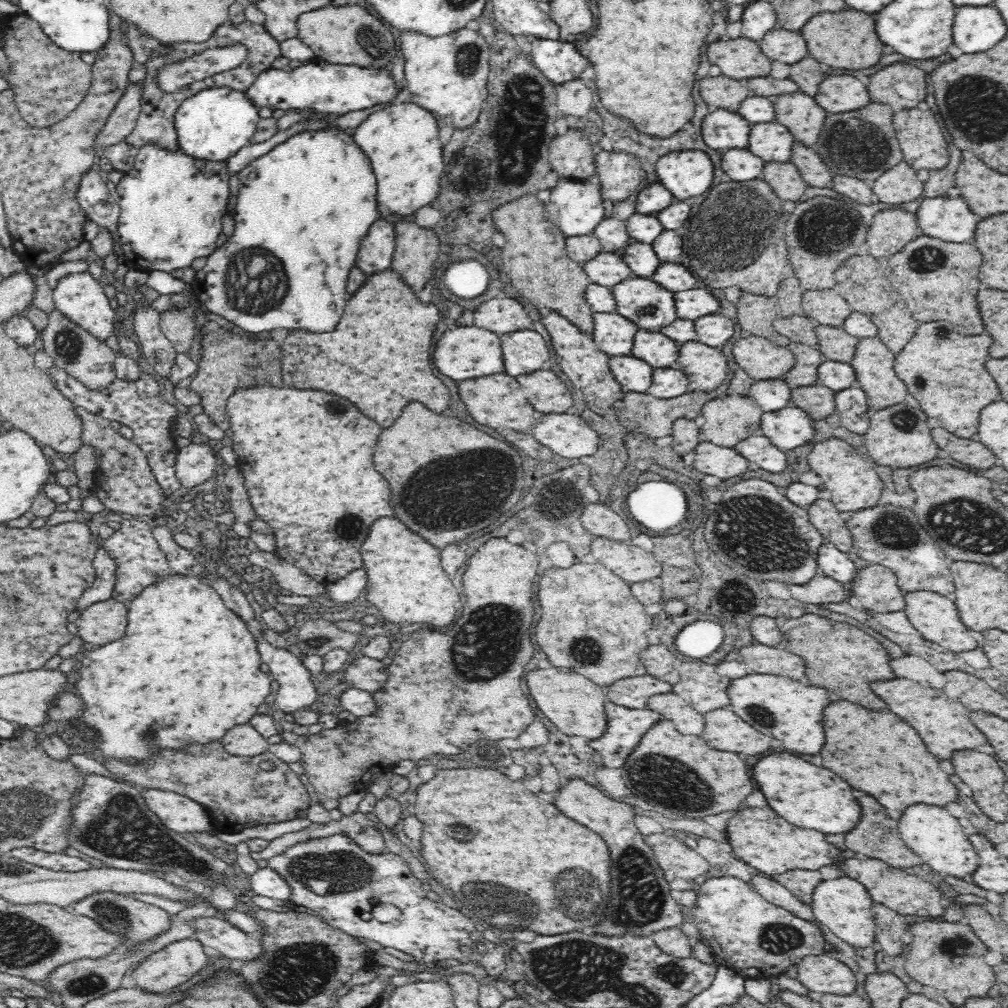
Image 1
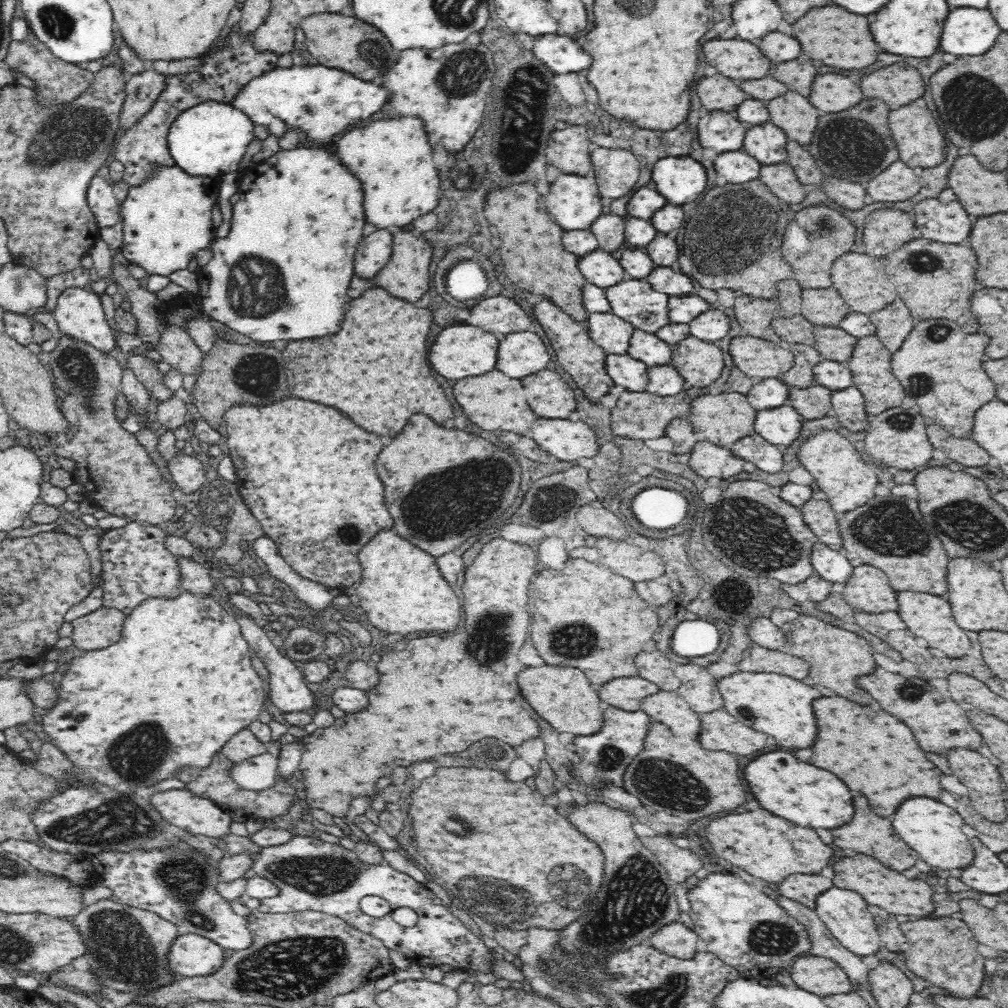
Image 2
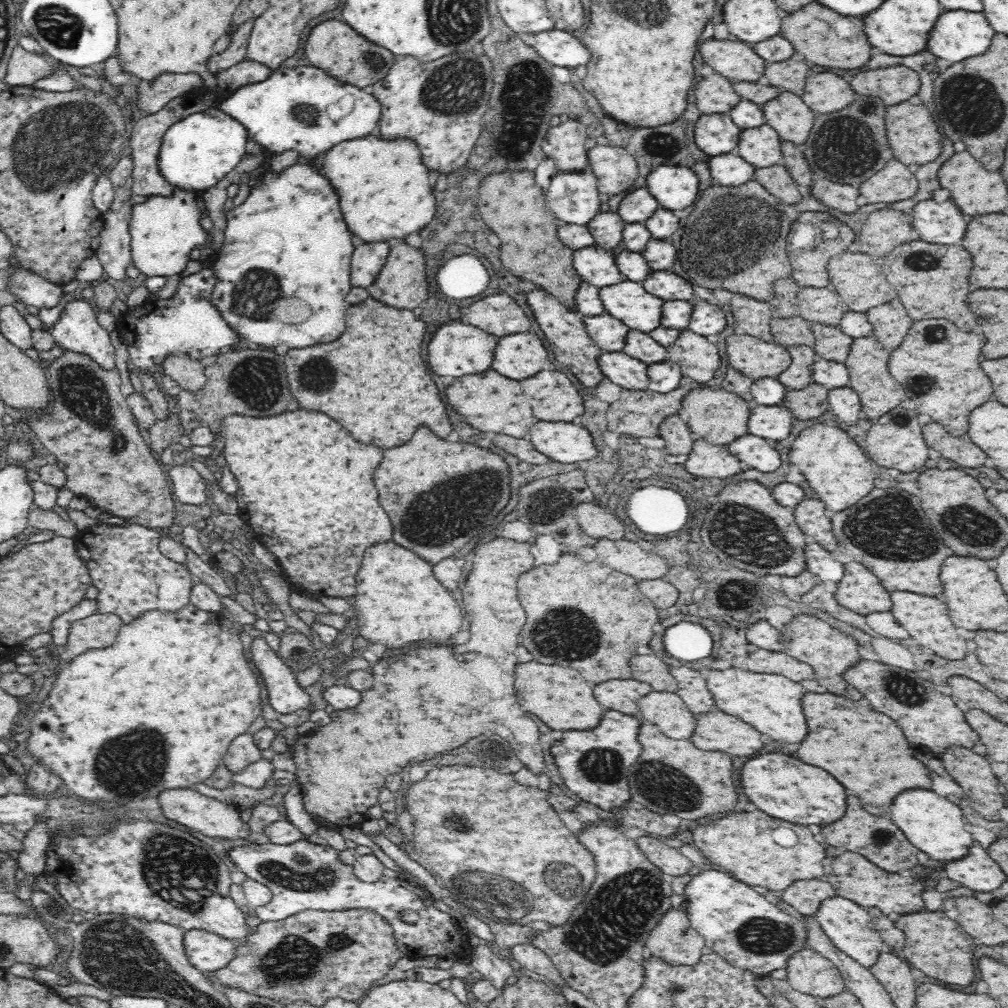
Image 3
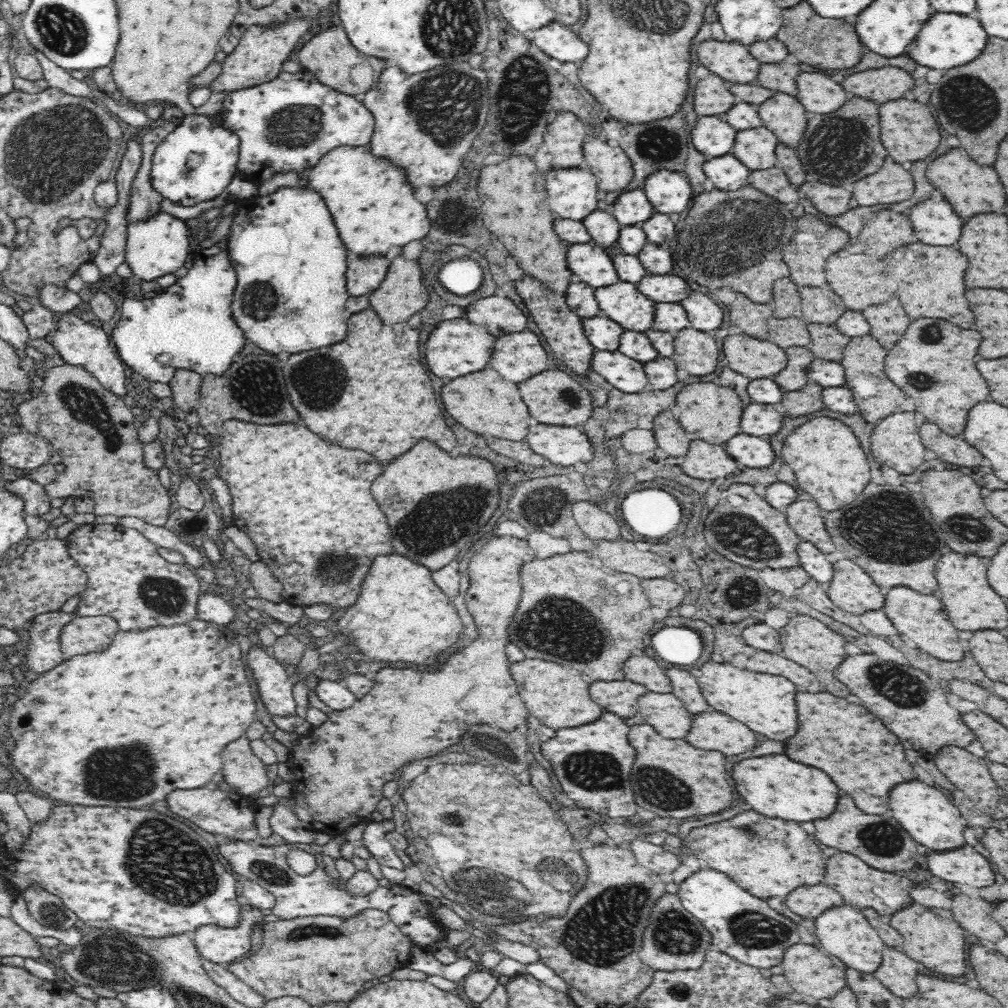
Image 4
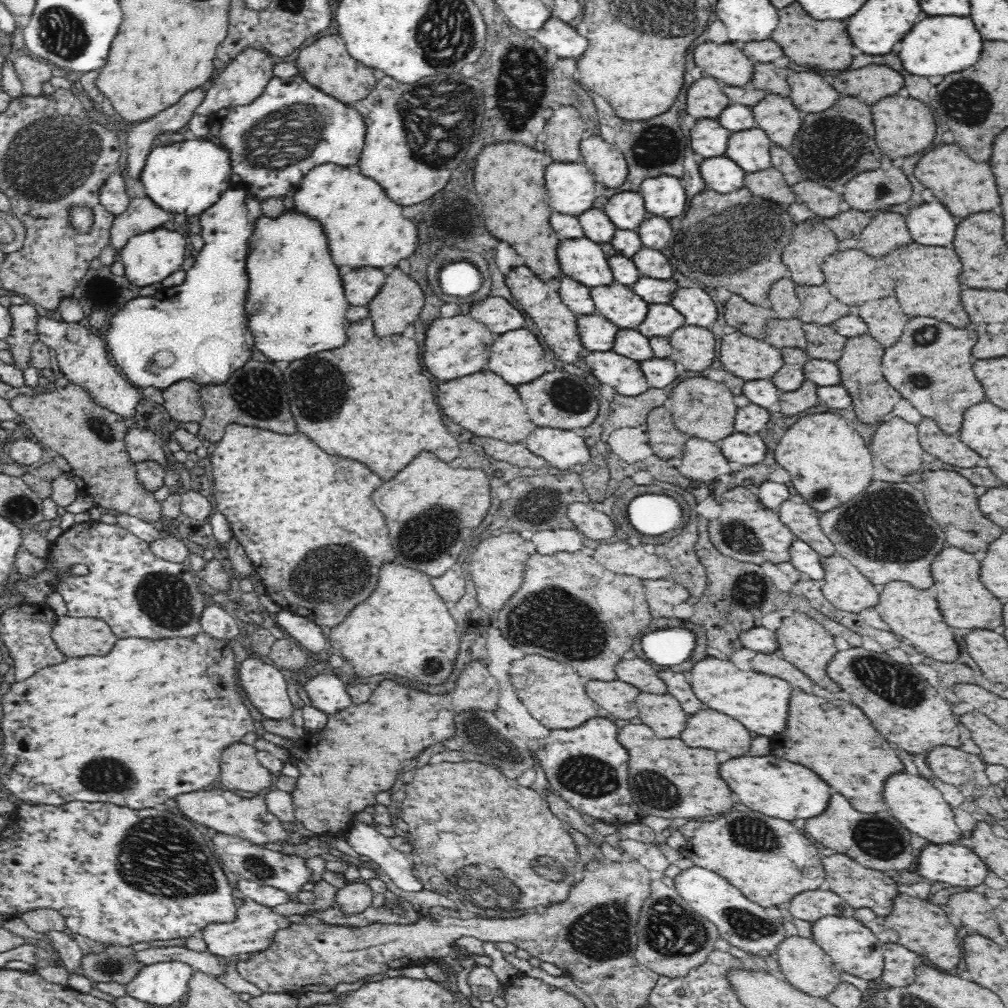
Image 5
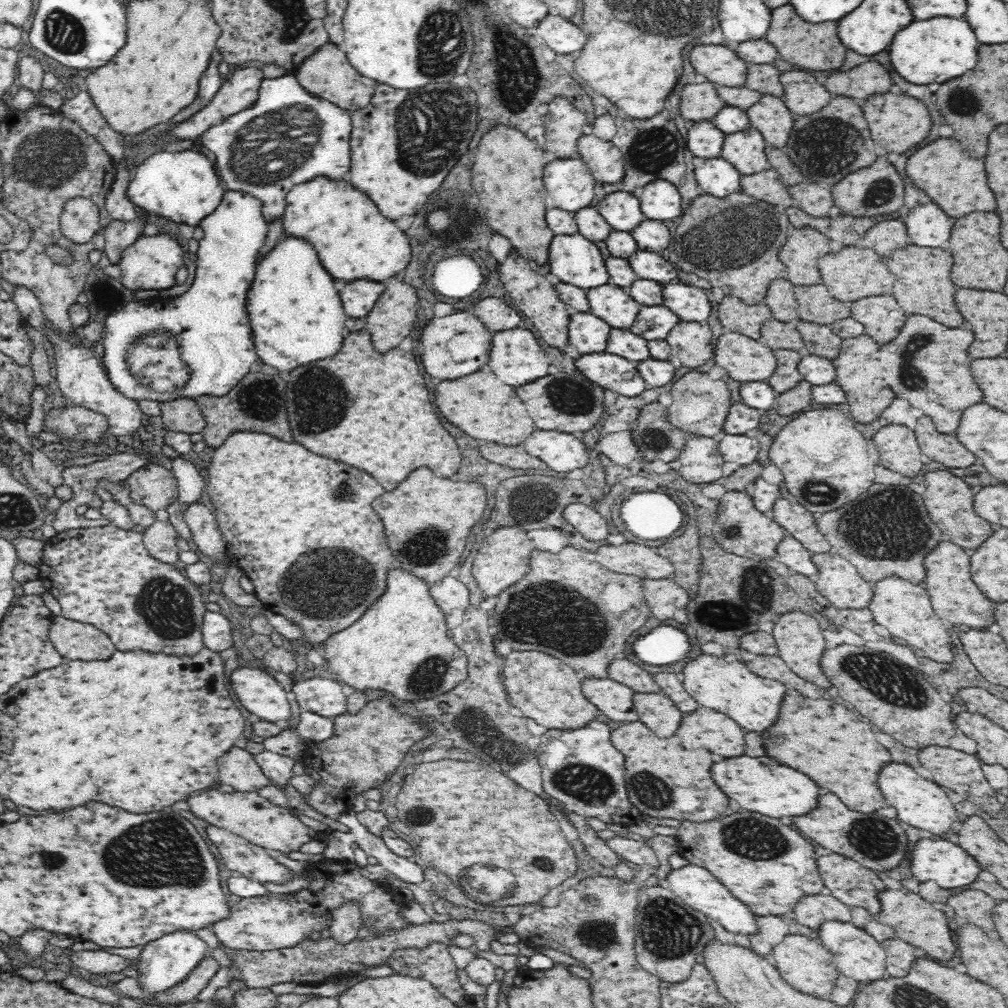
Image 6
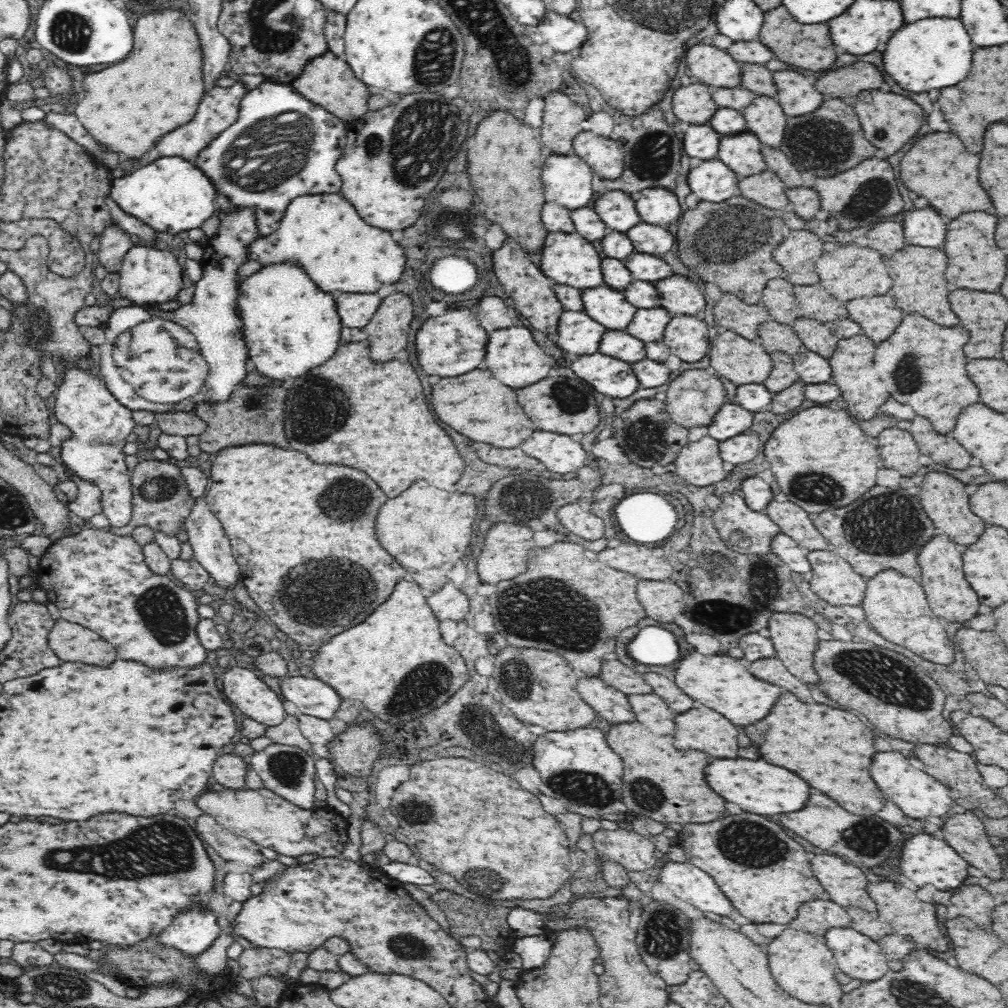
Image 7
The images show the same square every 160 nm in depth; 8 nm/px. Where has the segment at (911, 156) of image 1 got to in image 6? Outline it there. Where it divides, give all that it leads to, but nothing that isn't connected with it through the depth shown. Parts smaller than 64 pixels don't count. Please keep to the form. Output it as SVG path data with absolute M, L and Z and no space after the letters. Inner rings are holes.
M890 92L872 96L864 102L864 116L872 130L872 140L878 144L878 148L888 148L888 152L904 154L906 150L916 148L920 142L926 140L928 132L932 130L932 118L928 108L912 98L912 96L894 96Z

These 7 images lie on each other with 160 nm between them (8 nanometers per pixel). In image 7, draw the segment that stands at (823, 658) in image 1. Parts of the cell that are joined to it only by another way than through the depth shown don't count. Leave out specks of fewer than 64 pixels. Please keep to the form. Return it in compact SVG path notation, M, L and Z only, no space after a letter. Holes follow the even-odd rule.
M774 613L770 616L770 639L776 646L776 656L802 682L818 682L814 656L821 640L817 622L800 613Z

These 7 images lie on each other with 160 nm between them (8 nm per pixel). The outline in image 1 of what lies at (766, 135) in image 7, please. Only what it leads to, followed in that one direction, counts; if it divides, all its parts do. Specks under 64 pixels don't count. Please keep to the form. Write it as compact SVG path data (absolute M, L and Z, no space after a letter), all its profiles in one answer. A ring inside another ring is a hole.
M802 92L776 98L776 120L790 128L796 141L812 147L818 142L826 120L826 110Z

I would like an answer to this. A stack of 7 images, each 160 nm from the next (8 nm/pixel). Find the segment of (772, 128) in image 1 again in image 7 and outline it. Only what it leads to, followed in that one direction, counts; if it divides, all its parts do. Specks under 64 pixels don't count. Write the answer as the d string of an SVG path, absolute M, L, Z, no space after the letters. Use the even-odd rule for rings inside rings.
M752 132L721 137L717 158L739 177L754 176L768 170L762 154L762 142Z

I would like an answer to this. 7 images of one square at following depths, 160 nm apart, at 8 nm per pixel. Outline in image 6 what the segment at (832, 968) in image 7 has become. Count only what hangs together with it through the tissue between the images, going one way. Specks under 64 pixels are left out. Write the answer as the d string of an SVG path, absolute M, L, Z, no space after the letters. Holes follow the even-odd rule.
M789 935L774 947L772 952L776 961L775 968L782 978L799 992L818 998L827 998L835 986L840 973L833 963L833 956L821 944L819 938L809 938L801 935Z

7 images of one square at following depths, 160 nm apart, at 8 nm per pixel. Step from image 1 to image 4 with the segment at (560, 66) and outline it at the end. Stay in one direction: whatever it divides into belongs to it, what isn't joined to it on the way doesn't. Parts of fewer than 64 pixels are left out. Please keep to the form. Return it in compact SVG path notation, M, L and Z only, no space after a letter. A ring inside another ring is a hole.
M556 22L536 30L533 41L554 61L574 62L588 56L588 46L577 36L575 29Z

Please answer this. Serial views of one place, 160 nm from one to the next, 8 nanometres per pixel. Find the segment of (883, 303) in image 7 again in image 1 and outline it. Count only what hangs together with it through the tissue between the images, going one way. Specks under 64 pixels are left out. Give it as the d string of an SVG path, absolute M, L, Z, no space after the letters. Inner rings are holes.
M896 302L890 310L872 316L872 322L878 326L878 337L894 354L902 352L902 348L910 342L916 330L916 322L906 304Z

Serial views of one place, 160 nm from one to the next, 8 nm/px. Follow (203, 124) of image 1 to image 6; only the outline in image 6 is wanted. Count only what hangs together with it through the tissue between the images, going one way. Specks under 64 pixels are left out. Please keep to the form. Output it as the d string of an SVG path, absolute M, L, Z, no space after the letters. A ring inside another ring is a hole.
M192 148L172 152L160 150L136 167L134 179L128 184L128 197L150 216L162 216L176 223L196 226L222 202L226 184L216 172L216 164Z

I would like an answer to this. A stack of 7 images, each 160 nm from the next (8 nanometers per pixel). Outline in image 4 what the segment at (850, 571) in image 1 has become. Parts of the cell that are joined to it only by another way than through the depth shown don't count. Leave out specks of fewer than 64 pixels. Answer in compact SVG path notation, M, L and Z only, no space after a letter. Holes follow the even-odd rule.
M803 541L797 548L799 566L804 568L812 579L818 582L831 582L834 576L834 563L828 560L825 552L822 552L812 543Z

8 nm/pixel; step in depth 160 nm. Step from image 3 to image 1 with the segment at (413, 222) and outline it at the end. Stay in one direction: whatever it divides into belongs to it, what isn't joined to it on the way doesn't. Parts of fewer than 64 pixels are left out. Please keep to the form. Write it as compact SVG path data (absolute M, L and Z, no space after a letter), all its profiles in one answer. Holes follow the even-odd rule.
M408 103L390 104L372 112L355 128L354 138L372 158L378 176L378 200L396 214L412 215L439 193L445 152L438 133L438 118L430 109Z

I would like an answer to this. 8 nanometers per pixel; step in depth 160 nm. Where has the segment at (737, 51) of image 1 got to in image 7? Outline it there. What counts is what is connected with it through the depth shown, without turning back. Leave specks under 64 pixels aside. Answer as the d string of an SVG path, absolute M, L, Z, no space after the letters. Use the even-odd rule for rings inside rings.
M692 46L686 52L686 64L692 74L704 84L734 88L742 80L740 62L736 62L728 52L714 46Z

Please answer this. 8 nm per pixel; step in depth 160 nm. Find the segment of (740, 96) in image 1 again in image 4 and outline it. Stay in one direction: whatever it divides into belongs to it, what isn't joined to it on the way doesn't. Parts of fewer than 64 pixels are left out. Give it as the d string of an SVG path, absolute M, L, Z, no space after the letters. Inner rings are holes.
M710 74L706 80L700 80L696 86L694 108L698 114L724 114L736 104L736 96L726 88L726 82Z

